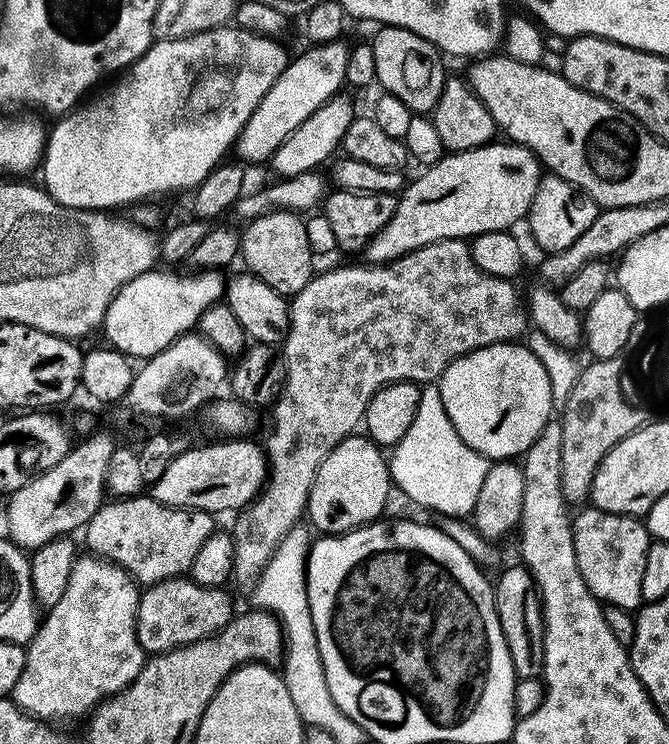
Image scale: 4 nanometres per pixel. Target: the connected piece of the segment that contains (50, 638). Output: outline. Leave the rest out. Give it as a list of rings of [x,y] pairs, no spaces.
[[[95,554],[81,555],[70,570],[70,580],[66,582],[66,590],[62,590],[62,598],[47,609],[45,616],[48,617],[39,621],[36,633],[26,645],[24,669],[10,693],[12,703],[41,722],[56,722],[52,720],[87,717],[100,701],[128,687],[146,659],[146,653],[136,637],[138,605],[138,586],[124,569]]]

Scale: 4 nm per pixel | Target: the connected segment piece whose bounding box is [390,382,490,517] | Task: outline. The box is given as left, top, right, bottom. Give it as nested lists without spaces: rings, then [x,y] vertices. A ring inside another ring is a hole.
[[[429,382],[420,389],[418,414],[410,422],[406,434],[394,445],[390,452],[390,471],[392,482],[416,504],[441,512],[444,516],[467,517],[476,509],[478,494],[486,478],[490,464],[480,453],[475,452],[454,430],[442,406],[440,385]],[[444,496],[450,499],[444,504]]]

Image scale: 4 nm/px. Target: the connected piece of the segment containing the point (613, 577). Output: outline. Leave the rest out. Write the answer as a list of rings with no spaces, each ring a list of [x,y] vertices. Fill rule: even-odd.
[[[585,507],[572,520],[572,541],[578,570],[586,586],[605,605],[636,610],[642,604],[642,574],[650,543],[647,523],[634,516],[604,512],[601,508]]]

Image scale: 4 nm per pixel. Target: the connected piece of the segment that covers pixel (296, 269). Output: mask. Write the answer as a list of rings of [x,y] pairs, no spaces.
[[[271,212],[259,216],[257,220],[247,221],[245,228],[248,229],[240,236],[243,267],[262,282],[266,282],[266,286],[270,286],[270,290],[274,290],[279,296],[297,296],[314,275],[314,253],[310,238],[306,238],[304,220],[295,212]]]

